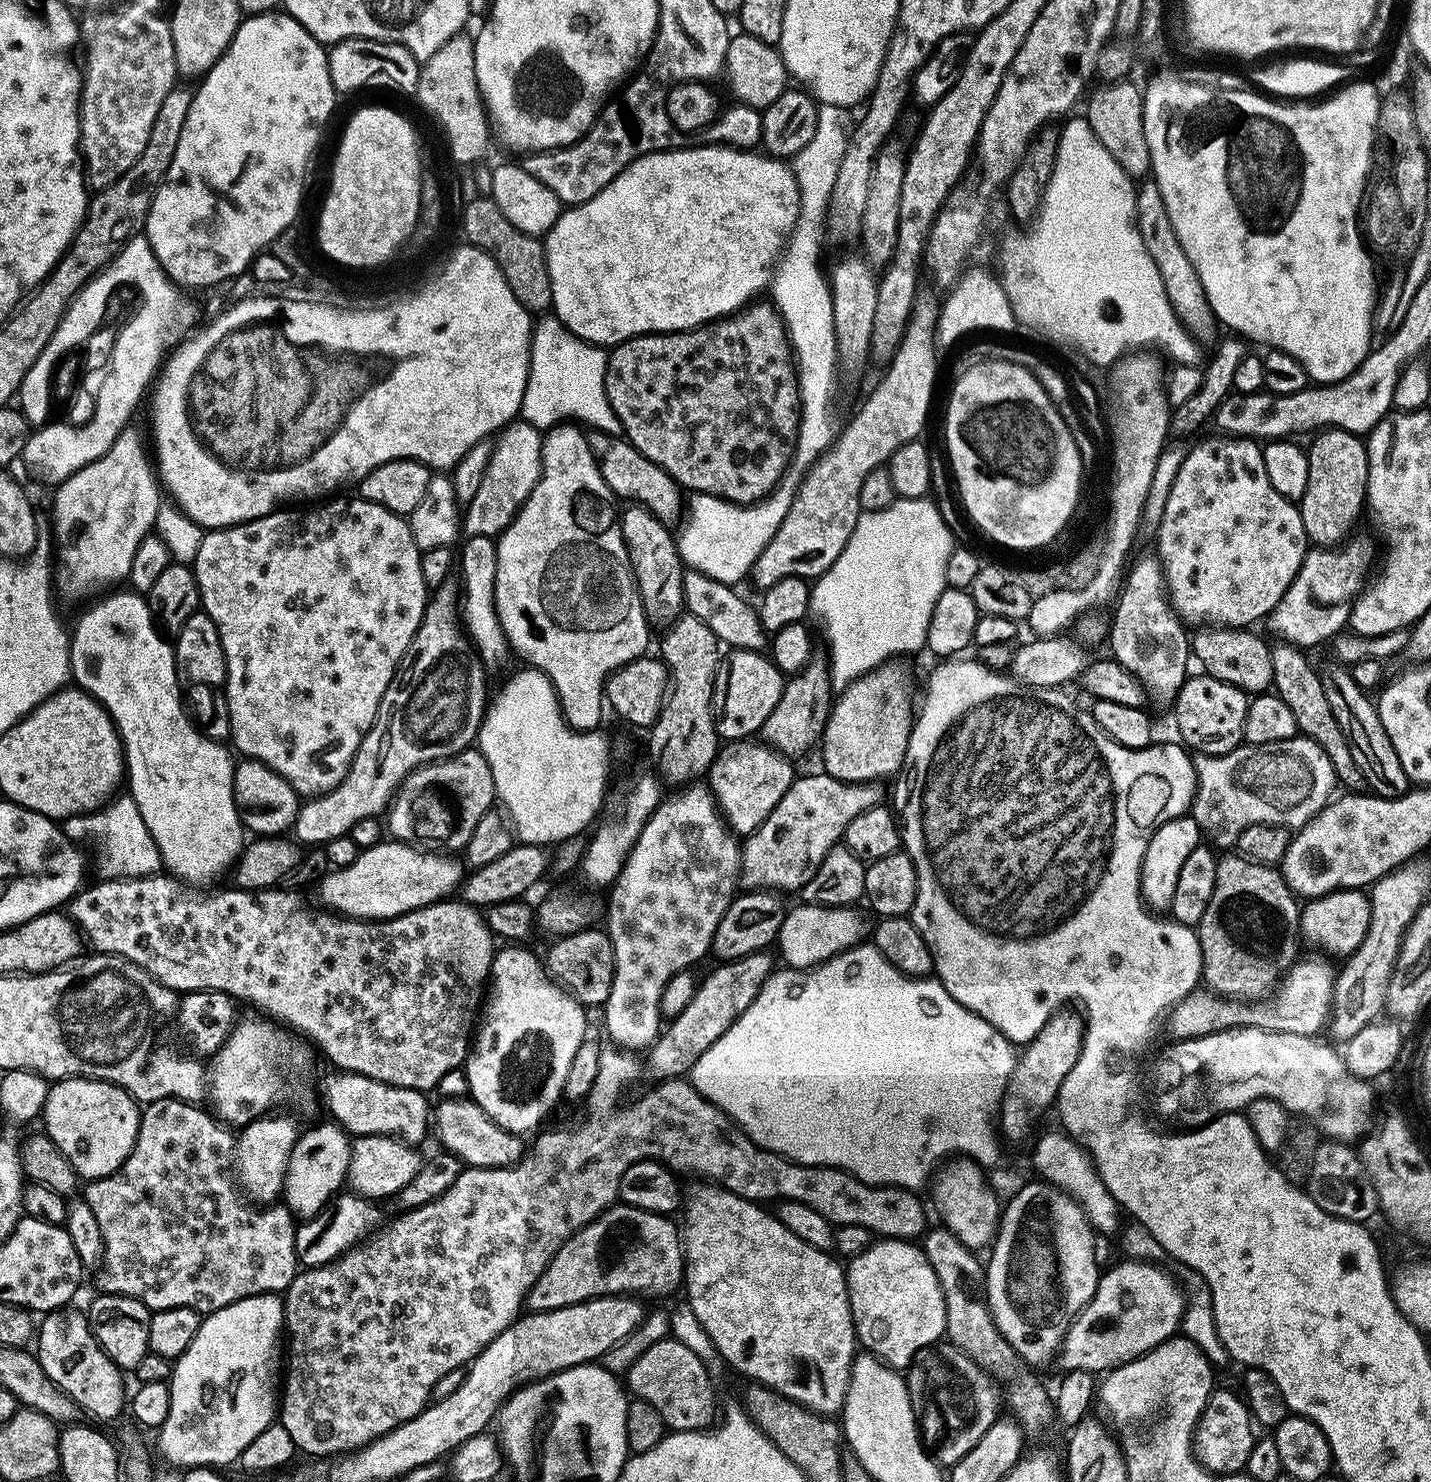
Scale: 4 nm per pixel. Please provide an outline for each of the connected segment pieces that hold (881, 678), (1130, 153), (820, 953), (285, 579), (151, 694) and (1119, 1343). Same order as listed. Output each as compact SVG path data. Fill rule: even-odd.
M889 662L881 668L875 668L870 674L859 676L853 684L847 685L844 692L835 697L828 724L824 727L822 745L824 744L823 771L830 778L847 784L874 784L891 781L899 777L904 760L908 757L908 742L912 737L914 723L914 704L912 708L912 680L900 662Z
M1104 82L1100 89L1089 95L1088 125L1094 134L1112 152L1112 157L1128 171L1128 175L1139 178L1143 172L1147 173L1152 167L1150 158L1150 142L1146 142L1146 126L1144 125L1144 93L1141 85L1133 82ZM1116 140L1120 140L1116 144Z
M800 904L793 907L785 918L782 930L779 932L777 949L780 948L783 960L793 971L808 971L820 967L826 961L859 947L865 940L866 920L858 912L859 909L818 907L816 905Z
M335 500L309 507L312 508L309 512L277 510L270 516L251 520L248 524L239 524L236 528L209 531L194 565L203 611L208 613L214 626L218 626L222 650L226 654L226 709L232 727L231 743L236 743L235 751L240 751L241 757L262 762L270 766L270 770L282 774L282 778L286 778L286 782L290 782L290 786L294 786L294 790L302 798L330 794L339 784L349 779L351 772L348 771L351 770L364 739L371 734L372 727L380 716L380 708L385 707L384 699L390 690L390 682L394 682L396 671L422 626L430 601L426 578L422 578L422 553L416 545L409 521L405 517L395 516L382 506L370 503L369 500Z
M116 590L105 600L100 600L80 621L76 624L75 630L70 636L70 647L72 649L72 680L75 687L85 692L87 696L92 696L103 706L110 714L110 718L116 723L116 728L120 731L120 740L124 743L124 759L126 761L126 780L132 789L130 795L135 800L138 810L142 814L142 822L146 822L146 830L150 830L150 834L154 838L154 842L160 851L160 863L177 881L183 882L188 886L200 886L196 884L212 884L219 876L229 875L230 869L240 858L240 853L246 847L246 829L240 820L240 811L236 809L236 799L234 798L234 774L236 773L236 764L232 760L233 753L227 752L223 743L216 743L209 740L203 733L198 730L197 726L190 719L189 713L186 711L186 704L180 701L180 687L182 681L180 673L176 670L176 653L173 645L162 635L161 629L158 627L152 612L148 609L147 599L143 595L139 595L132 590L120 592L124 590Z
M1125 1259L1124 1264L1103 1273L1100 1285L1094 1298L1080 1312L1068 1330L1068 1337L1060 1345L1058 1361L1064 1367L1065 1373L1090 1372L1093 1374L1107 1374L1124 1364L1142 1358L1148 1352L1153 1352L1167 1340L1173 1339L1181 1331L1184 1323L1184 1309L1186 1307L1186 1293L1179 1279L1175 1280L1166 1269L1160 1268L1159 1263L1143 1260Z

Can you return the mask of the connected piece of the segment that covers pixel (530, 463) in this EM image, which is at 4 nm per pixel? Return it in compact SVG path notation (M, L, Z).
M513 422L499 433L495 441L492 461L485 474L482 488L477 492L480 508L476 508L476 516L466 516L469 537L490 536L499 538L513 524L520 509L534 494L544 469L542 450L544 436L541 429L523 422Z

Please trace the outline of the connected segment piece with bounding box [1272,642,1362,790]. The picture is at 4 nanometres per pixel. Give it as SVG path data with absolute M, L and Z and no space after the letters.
M1277 643L1272 648L1274 660L1274 692L1290 706L1294 718L1298 718L1299 735L1310 736L1326 750L1330 762L1336 771L1336 779L1345 789L1356 790L1361 787L1362 777L1358 770L1358 762L1354 762L1354 753L1346 742L1346 734L1342 734L1342 726L1338 726L1338 718L1334 718L1334 710L1330 710L1330 702L1326 702L1326 690L1320 681L1321 673L1312 669L1301 649L1293 644Z

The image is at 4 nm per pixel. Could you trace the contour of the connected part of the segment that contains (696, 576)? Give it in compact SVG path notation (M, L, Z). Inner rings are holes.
M687 571L684 576L685 609L700 622L709 626L720 642L735 651L763 653L769 645L760 617L750 608L731 585L718 582L700 572Z

